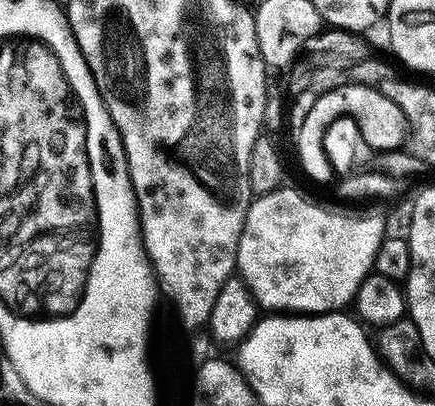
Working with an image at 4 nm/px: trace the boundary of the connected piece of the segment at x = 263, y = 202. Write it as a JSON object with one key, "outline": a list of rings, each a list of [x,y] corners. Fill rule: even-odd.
{"outline":[[[282,186],[268,192],[265,196],[257,196],[247,210],[247,218],[243,226],[243,234],[237,243],[237,267],[245,284],[248,285],[253,297],[256,298],[258,305],[262,309],[272,310],[277,314],[316,314],[318,312],[339,312],[349,307],[356,301],[357,291],[366,278],[373,272],[375,254],[379,250],[379,242],[387,235],[385,220],[377,212],[332,212],[329,208],[324,208],[321,204],[312,204],[305,196],[300,196],[293,188]]]}

